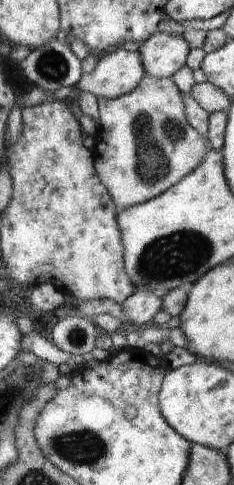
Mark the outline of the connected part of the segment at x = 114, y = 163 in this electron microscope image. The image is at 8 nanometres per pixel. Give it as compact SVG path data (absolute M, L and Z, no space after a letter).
M145 75L129 94L97 102L99 123L93 135L93 164L118 211L164 193L202 165L210 151L204 138L190 125L181 91L172 77Z

